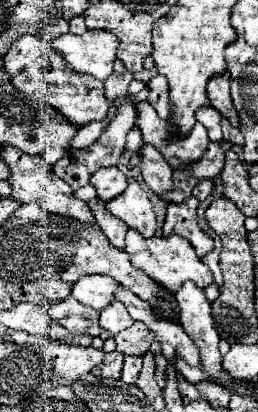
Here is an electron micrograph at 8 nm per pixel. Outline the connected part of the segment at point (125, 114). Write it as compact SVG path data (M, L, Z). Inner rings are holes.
M121 97L117 103L119 103L119 111L117 111L115 119L103 129L101 137L99 137L89 149L71 149L65 157L61 157L61 159L53 165L53 171L55 171L63 181L67 181L73 189L79 189L79 187L87 185L87 183L89 183L89 177L91 177L97 169L117 165L117 161L119 161L119 157L121 157L121 153L123 153L123 149L125 149L125 137L127 137L127 133L133 129L135 119L137 119L135 107L133 107L133 103L131 103L129 97Z

